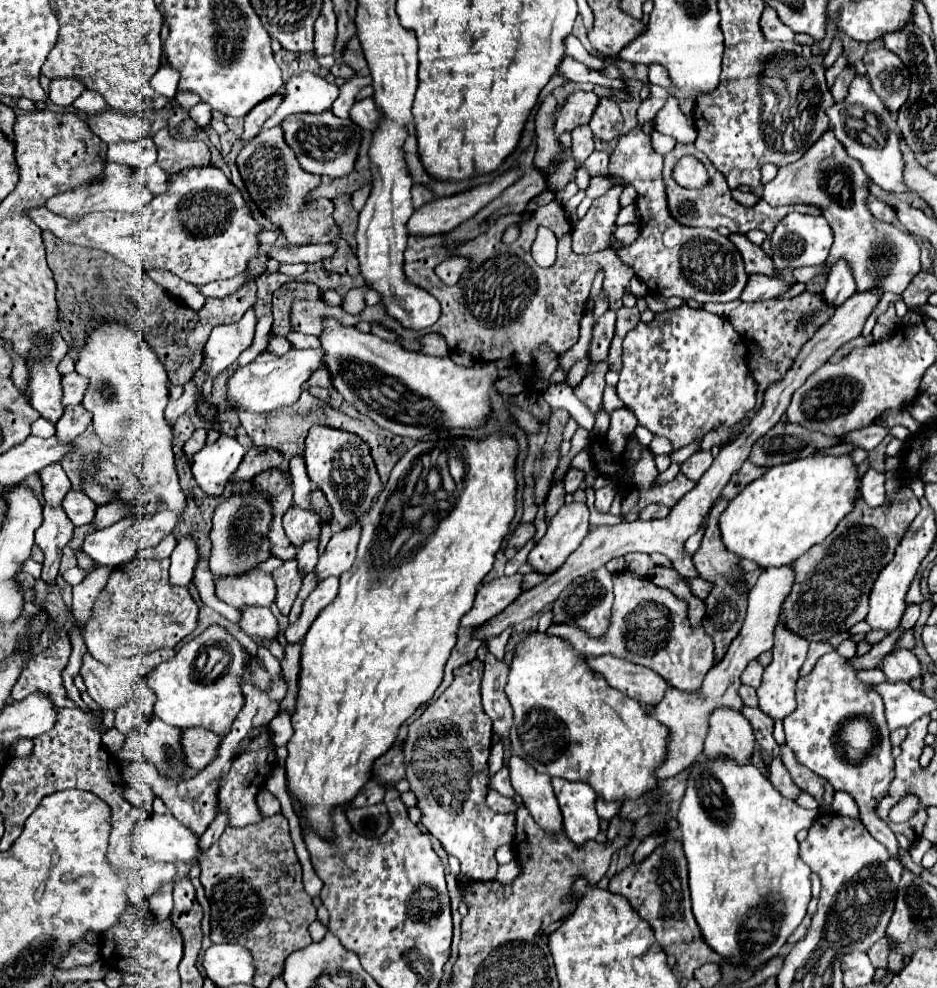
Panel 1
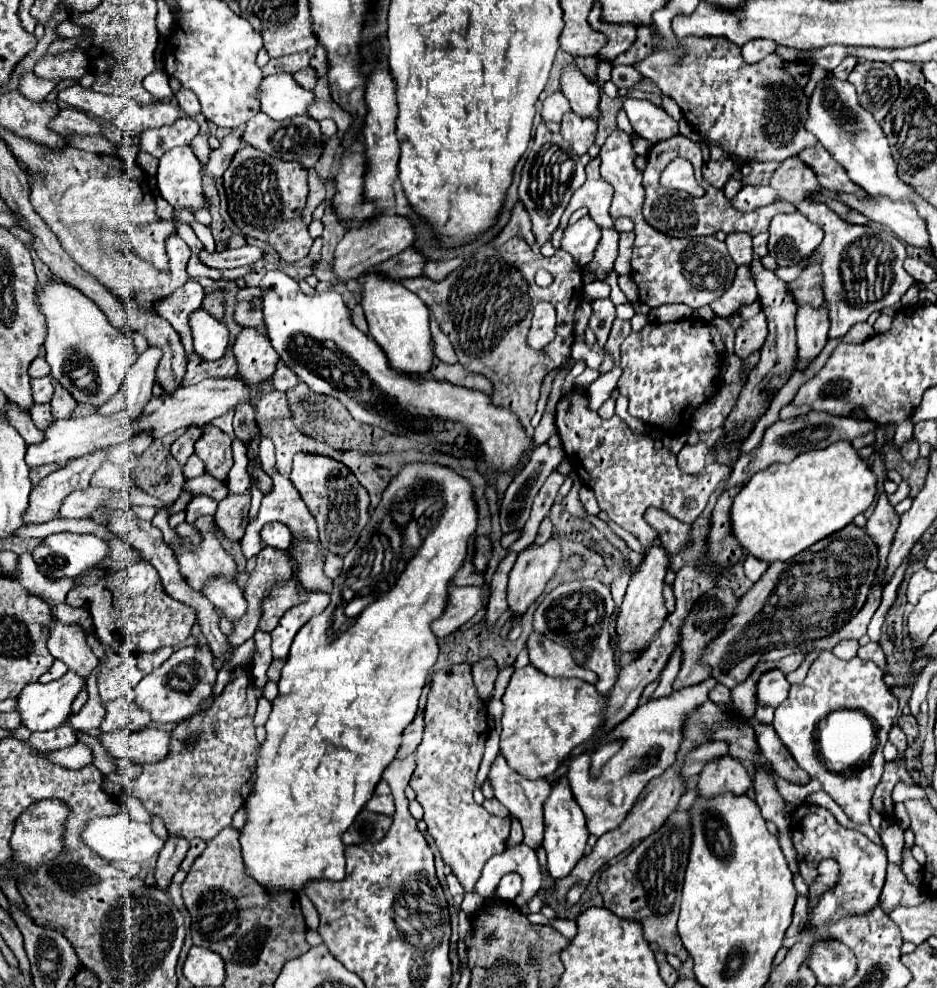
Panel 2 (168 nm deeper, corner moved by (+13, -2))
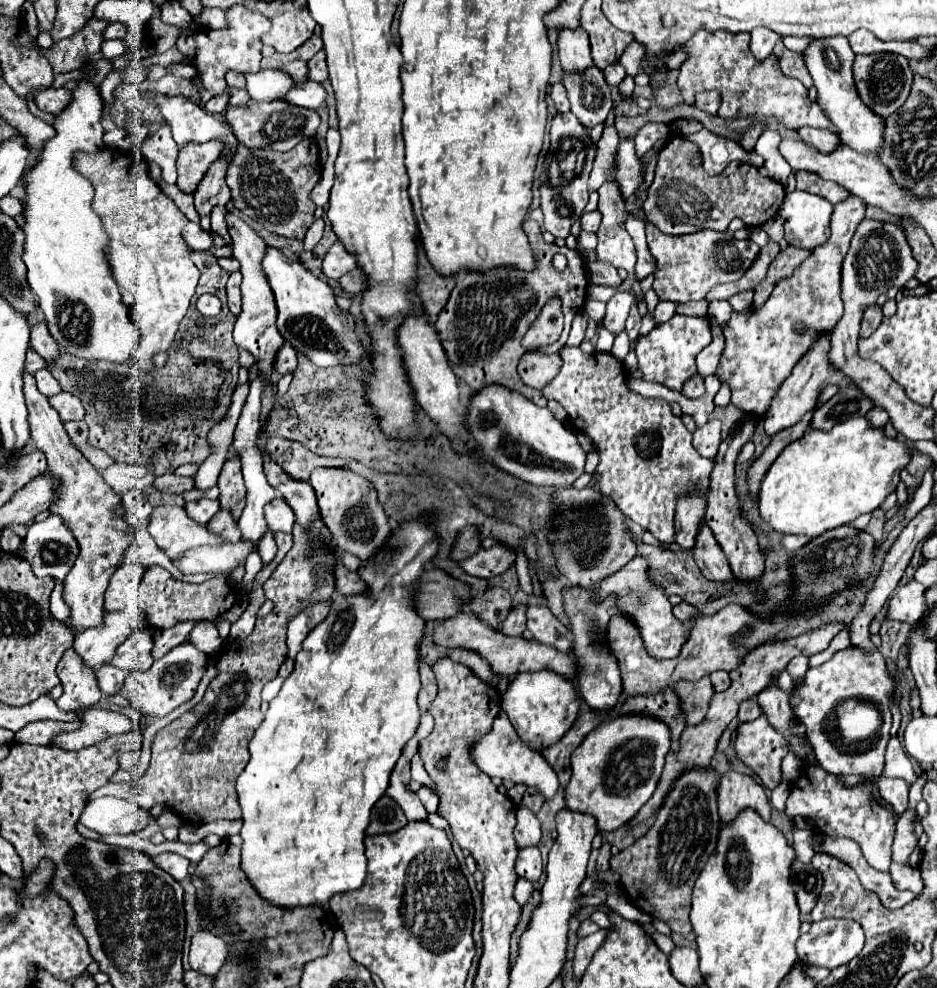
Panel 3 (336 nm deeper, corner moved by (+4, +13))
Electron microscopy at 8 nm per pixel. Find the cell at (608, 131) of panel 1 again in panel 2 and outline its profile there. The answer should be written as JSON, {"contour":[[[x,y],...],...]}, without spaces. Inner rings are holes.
{"contour":[[[565,66],[561,72],[561,92],[579,116],[599,116],[599,88],[577,66]]]}

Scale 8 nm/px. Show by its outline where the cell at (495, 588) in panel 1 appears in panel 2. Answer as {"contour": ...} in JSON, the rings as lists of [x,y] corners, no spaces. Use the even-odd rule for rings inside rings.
{"contour":[[[449,584],[449,602],[445,606],[445,612],[431,622],[431,630],[437,638],[449,636],[455,630],[459,630],[467,620],[475,616],[479,608],[487,604],[489,586],[453,586]]]}

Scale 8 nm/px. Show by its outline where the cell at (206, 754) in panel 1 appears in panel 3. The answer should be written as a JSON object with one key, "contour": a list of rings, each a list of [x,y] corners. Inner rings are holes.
{"contour":[[[88,709],[80,713],[82,729],[74,733],[62,733],[54,739],[56,747],[66,751],[78,751],[82,747],[96,745],[112,735],[124,735],[136,729],[136,723],[118,711],[102,711],[102,709]]]}

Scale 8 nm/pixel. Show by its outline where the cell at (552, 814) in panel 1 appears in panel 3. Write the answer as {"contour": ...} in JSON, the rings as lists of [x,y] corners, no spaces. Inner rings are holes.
{"contour":[[[504,711],[494,719],[492,731],[484,735],[480,743],[472,745],[472,757],[480,771],[484,771],[486,775],[508,779],[512,783],[522,783],[528,789],[536,789],[536,795],[544,797],[544,801],[550,801],[560,787],[554,769],[548,765],[548,761],[544,761],[540,753],[530,749],[528,745],[524,745],[524,741],[520,741],[520,737],[516,737],[512,723],[508,721],[508,717],[504,717]]]}

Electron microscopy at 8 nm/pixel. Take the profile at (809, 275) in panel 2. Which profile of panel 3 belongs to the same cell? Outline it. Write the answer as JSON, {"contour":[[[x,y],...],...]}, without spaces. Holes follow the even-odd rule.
{"contour":[[[850,195],[840,205],[834,205],[832,213],[832,237],[816,247],[808,259],[804,259],[792,277],[780,281],[766,305],[760,309],[734,311],[732,319],[724,325],[726,347],[716,375],[720,381],[728,381],[732,389],[732,403],[744,413],[766,413],[772,397],[782,381],[794,369],[796,361],[808,351],[812,339],[820,333],[830,333],[844,313],[840,299],[840,265],[848,253],[850,239],[864,219],[866,203],[860,197]]]}

